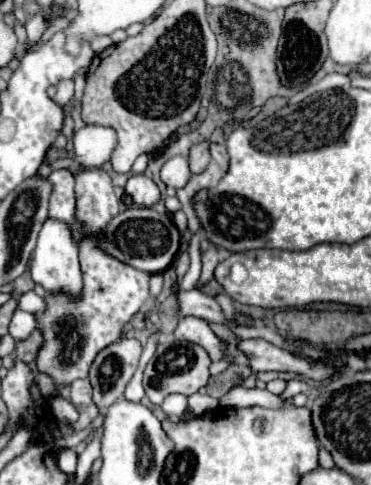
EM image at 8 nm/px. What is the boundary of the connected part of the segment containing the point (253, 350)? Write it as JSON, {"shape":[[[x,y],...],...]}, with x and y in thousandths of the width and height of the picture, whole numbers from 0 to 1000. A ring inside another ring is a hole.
{"shape":[[[647,699],[642,703],[642,720],[668,736],[668,748],[674,748],[674,777],[663,786],[652,786],[652,794],[668,794],[668,798],[690,798],[690,773],[701,765],[792,765],[814,777],[830,777],[830,781],[846,781],[846,786],[884,786],[906,757],[895,753],[873,753],[873,748],[857,748],[857,753],[836,753],[830,744],[755,720],[755,715],[739,715],[733,707],[712,703],[712,699]]]}

